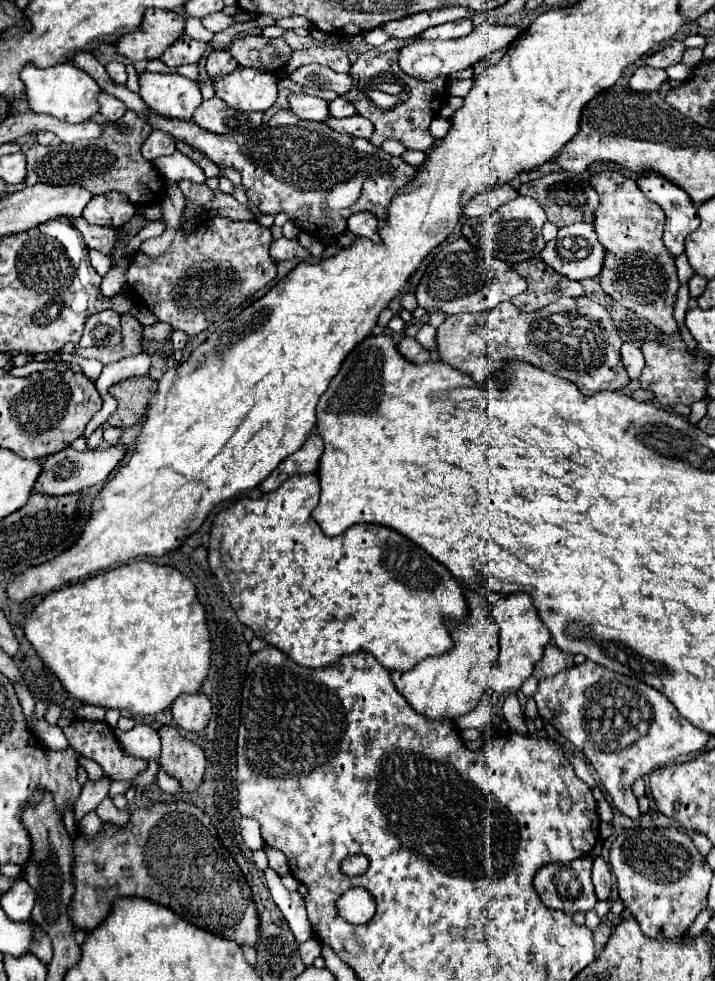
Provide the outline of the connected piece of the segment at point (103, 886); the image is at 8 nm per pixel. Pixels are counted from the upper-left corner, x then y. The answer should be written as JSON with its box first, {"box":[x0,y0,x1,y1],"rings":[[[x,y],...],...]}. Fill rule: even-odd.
{"box":[70,802,258,944],"rings":[[[156,802],[148,806],[152,810],[140,808],[130,814],[124,828],[116,824],[102,824],[100,832],[86,840],[82,834],[74,838],[74,896],[70,902],[70,920],[76,928],[94,930],[110,912],[110,906],[120,896],[140,896],[150,898],[158,904],[172,908],[178,916],[190,924],[204,928],[238,944],[256,944],[258,940],[258,916],[250,894],[250,888],[240,876],[240,868],[220,844],[212,820],[190,802]]]}

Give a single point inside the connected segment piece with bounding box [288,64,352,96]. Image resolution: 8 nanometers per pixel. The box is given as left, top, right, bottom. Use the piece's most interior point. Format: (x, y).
(315, 76)

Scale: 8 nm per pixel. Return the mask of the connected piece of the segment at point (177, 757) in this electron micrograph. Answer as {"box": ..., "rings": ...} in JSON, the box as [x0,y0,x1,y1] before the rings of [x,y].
{"box":[158,726,206,792],"rings":[[[162,726],[158,734],[162,740],[160,766],[182,784],[182,792],[194,792],[206,770],[204,750],[180,736],[172,726]]]}

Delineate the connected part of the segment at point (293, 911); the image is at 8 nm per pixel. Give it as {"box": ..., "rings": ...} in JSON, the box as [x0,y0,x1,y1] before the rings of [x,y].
{"box":[264,868,312,944],"rings":[[[268,868],[264,874],[266,874],[266,882],[268,882],[268,890],[272,894],[272,900],[276,902],[276,906],[284,914],[296,942],[302,944],[302,942],[310,940],[312,938],[312,926],[308,924],[304,898],[298,892],[286,890],[280,882],[280,876],[272,868]]]}

